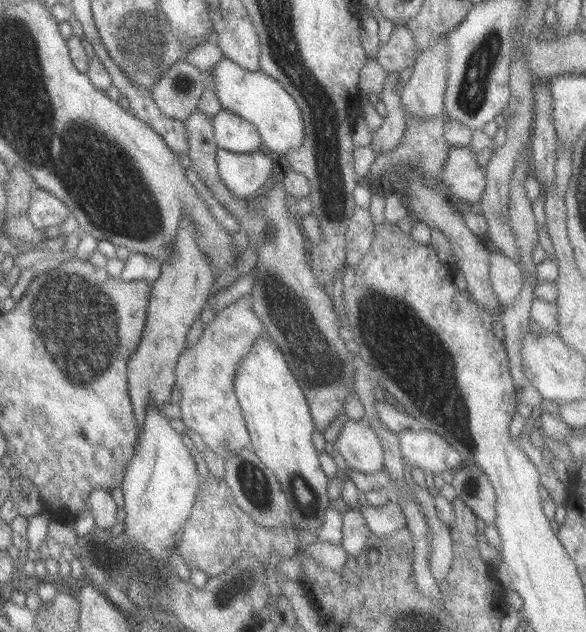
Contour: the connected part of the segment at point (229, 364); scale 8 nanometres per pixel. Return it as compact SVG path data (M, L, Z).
M241 298L225 306L224 310L216 314L212 322L203 325L202 333L195 342L195 345L183 349L178 356L178 361L174 368L174 384L179 388L181 393L181 398L178 402L181 413L180 421L187 429L199 436L206 448L212 450L223 460L232 454L238 453L241 449L247 449L250 446L248 432L242 419L242 412L234 395L234 374L239 361L249 352L254 342L258 338L268 337L266 328L255 316L250 306Z

